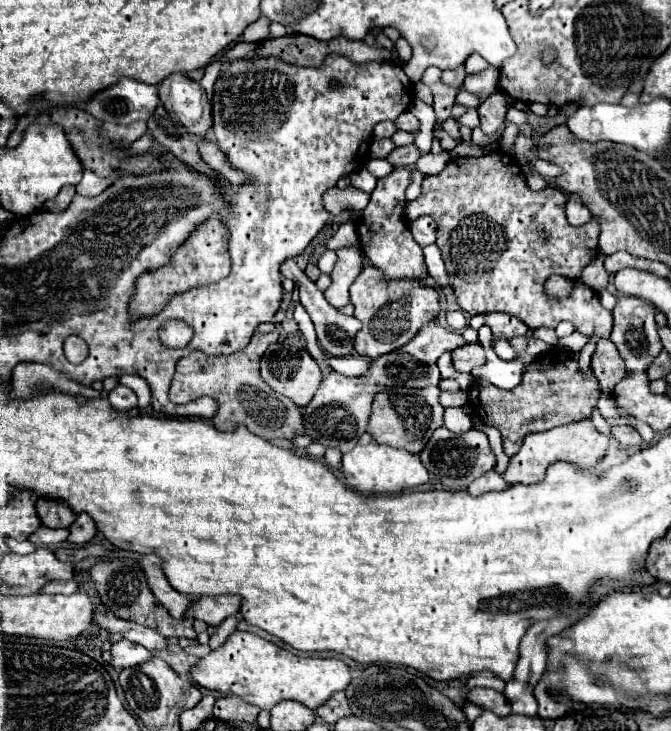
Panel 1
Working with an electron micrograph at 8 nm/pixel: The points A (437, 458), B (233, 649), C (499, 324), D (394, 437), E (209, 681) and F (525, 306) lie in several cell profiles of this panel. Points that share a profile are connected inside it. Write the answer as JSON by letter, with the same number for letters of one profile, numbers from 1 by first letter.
{"A":1,"B":2,"C":3,"D":4,"E":2,"F":5}

